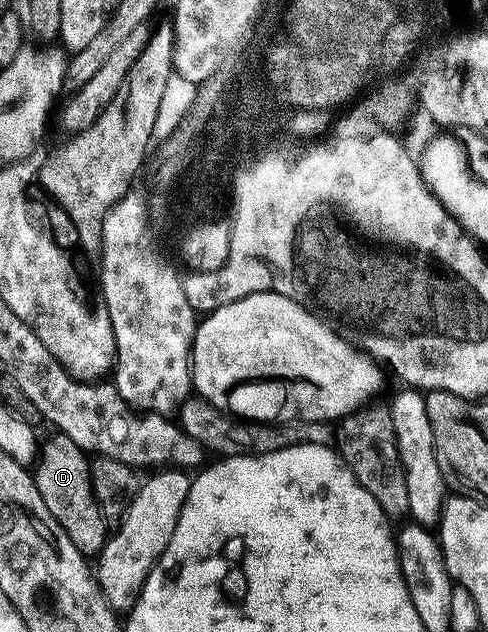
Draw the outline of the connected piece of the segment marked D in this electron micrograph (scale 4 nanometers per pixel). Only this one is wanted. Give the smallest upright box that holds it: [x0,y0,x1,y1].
[32,432,111,556]

